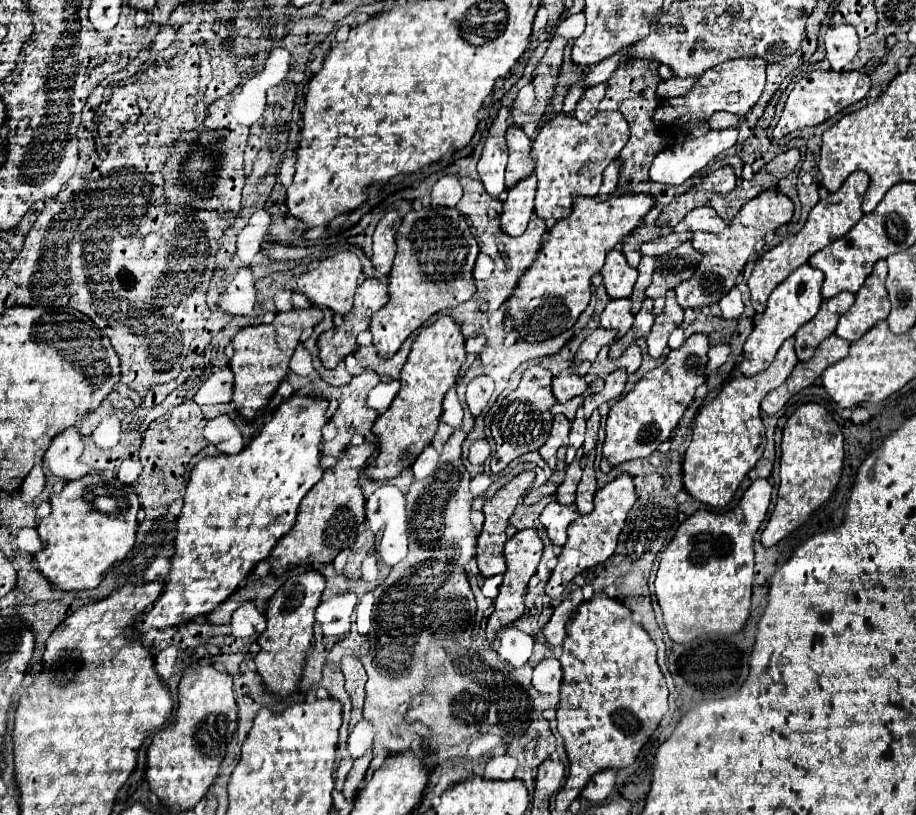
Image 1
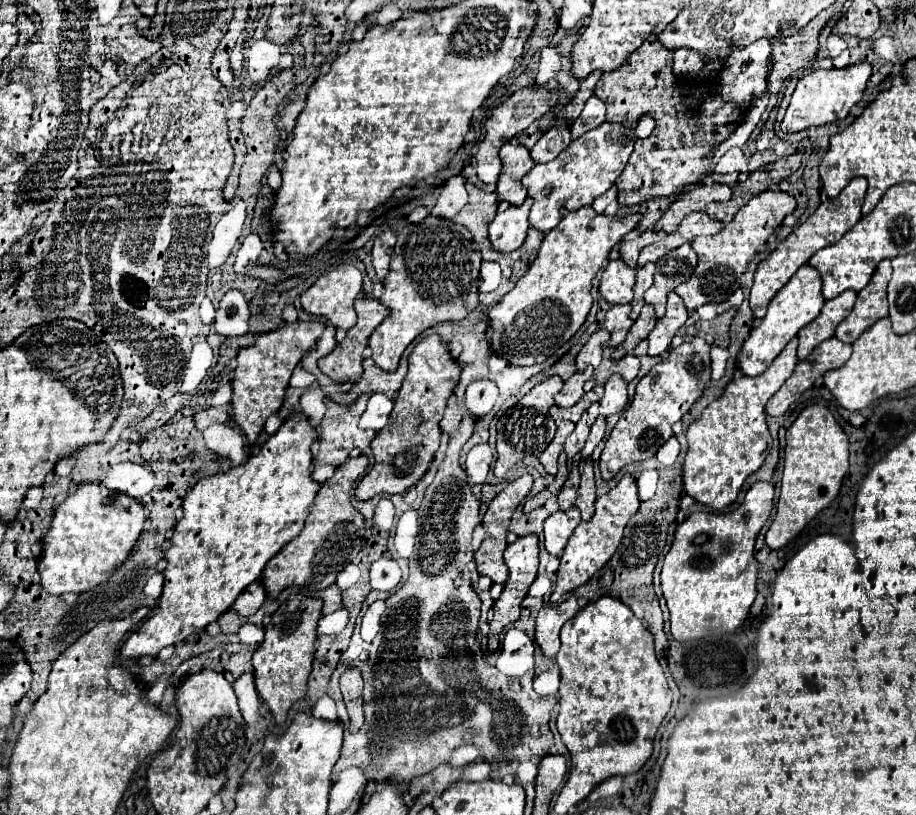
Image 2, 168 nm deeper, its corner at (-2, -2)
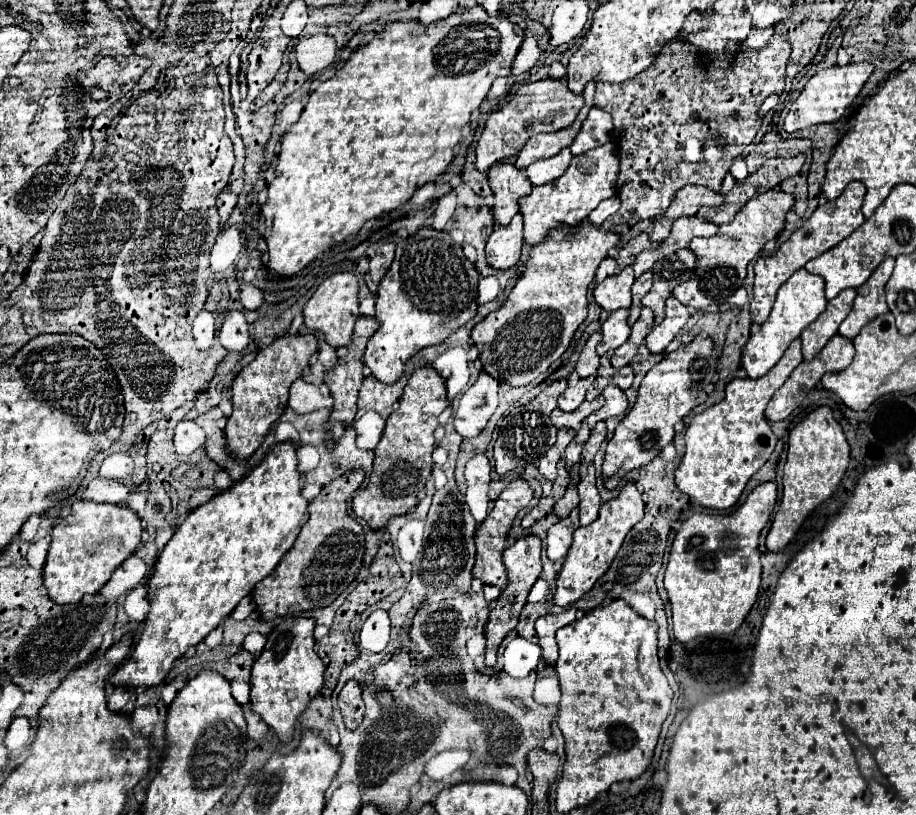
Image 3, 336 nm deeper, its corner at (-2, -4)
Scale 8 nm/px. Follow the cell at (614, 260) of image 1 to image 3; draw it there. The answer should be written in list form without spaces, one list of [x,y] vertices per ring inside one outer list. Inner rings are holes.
[[[626,266],[620,274],[608,276],[604,282],[600,282],[594,288],[596,304],[608,312],[614,312],[618,308],[630,308],[630,304],[632,304],[630,286],[632,286],[632,282],[634,282],[632,266]]]

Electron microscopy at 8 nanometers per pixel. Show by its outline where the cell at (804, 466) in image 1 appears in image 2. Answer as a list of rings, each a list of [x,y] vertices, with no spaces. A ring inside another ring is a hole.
[[[812,404],[800,412],[794,424],[786,432],[784,448],[784,478],[782,492],[776,504],[776,516],[766,534],[770,548],[786,546],[794,536],[802,532],[802,526],[810,522],[818,510],[826,508],[840,492],[842,478],[848,472],[848,438],[838,426],[836,418],[824,404]]]

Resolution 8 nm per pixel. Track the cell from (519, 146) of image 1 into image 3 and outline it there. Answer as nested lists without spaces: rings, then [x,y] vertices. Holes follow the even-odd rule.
[[[496,162],[488,170],[488,182],[496,204],[492,208],[496,224],[508,224],[512,216],[520,210],[518,198],[526,196],[532,190],[532,184],[526,176],[526,170],[514,168],[510,162]]]

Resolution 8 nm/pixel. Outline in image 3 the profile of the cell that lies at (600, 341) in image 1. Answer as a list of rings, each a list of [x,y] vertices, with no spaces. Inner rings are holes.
[[[594,332],[588,338],[588,342],[586,342],[586,346],[584,346],[584,350],[582,350],[582,354],[580,354],[578,362],[576,362],[576,372],[578,372],[580,378],[596,374],[596,370],[600,366],[600,356],[596,354],[596,346],[598,346],[600,340],[602,340],[600,332]]]

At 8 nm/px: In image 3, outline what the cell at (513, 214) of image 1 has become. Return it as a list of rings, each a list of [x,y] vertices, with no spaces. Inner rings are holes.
[[[520,212],[512,218],[508,226],[496,226],[486,242],[486,260],[492,268],[510,268],[518,262],[524,244],[522,236],[522,216]]]

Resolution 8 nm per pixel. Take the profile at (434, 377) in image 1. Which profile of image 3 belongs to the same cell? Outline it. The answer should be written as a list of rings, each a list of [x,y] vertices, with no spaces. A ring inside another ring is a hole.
[[[422,364],[414,368],[398,408],[388,416],[382,440],[374,448],[374,466],[370,482],[352,500],[352,510],[358,518],[364,518],[374,530],[382,528],[390,516],[406,514],[418,504],[418,492],[424,488],[426,478],[432,472],[432,450],[436,448],[434,430],[438,428],[438,416],[448,408],[446,382],[432,368]]]

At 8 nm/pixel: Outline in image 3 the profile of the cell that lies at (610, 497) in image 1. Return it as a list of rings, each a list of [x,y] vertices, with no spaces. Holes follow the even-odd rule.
[[[626,482],[624,488],[620,490],[620,494],[614,500],[604,502],[600,506],[600,514],[598,514],[598,518],[590,526],[580,526],[574,532],[574,540],[572,540],[572,546],[570,546],[570,550],[566,554],[564,568],[558,574],[558,578],[556,578],[554,602],[558,606],[564,606],[564,608],[570,606],[572,602],[582,598],[594,586],[594,582],[610,568],[610,564],[612,564],[614,556],[618,554],[618,550],[620,550],[626,534],[630,532],[630,528],[636,522],[640,522],[642,516],[644,516],[642,494],[636,488],[636,484]]]

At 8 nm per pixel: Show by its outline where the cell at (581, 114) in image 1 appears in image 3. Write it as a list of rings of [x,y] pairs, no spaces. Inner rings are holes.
[[[592,108],[586,116],[586,120],[582,122],[580,132],[576,134],[570,150],[572,154],[582,154],[590,148],[596,148],[604,142],[608,142],[612,138],[612,116],[602,110],[602,108]]]

